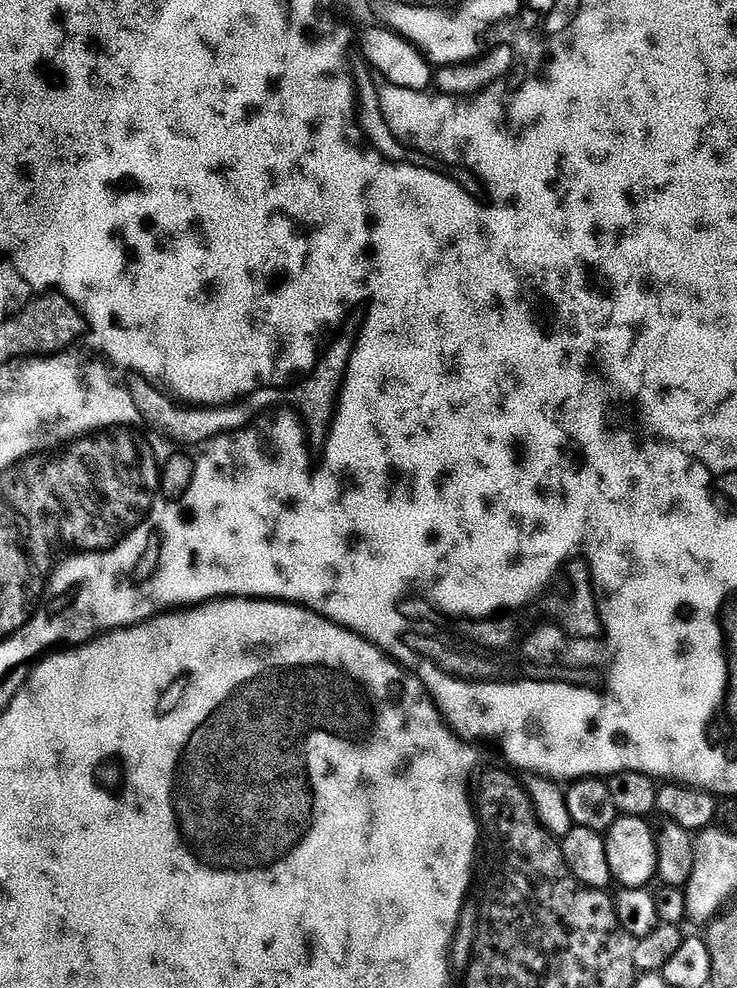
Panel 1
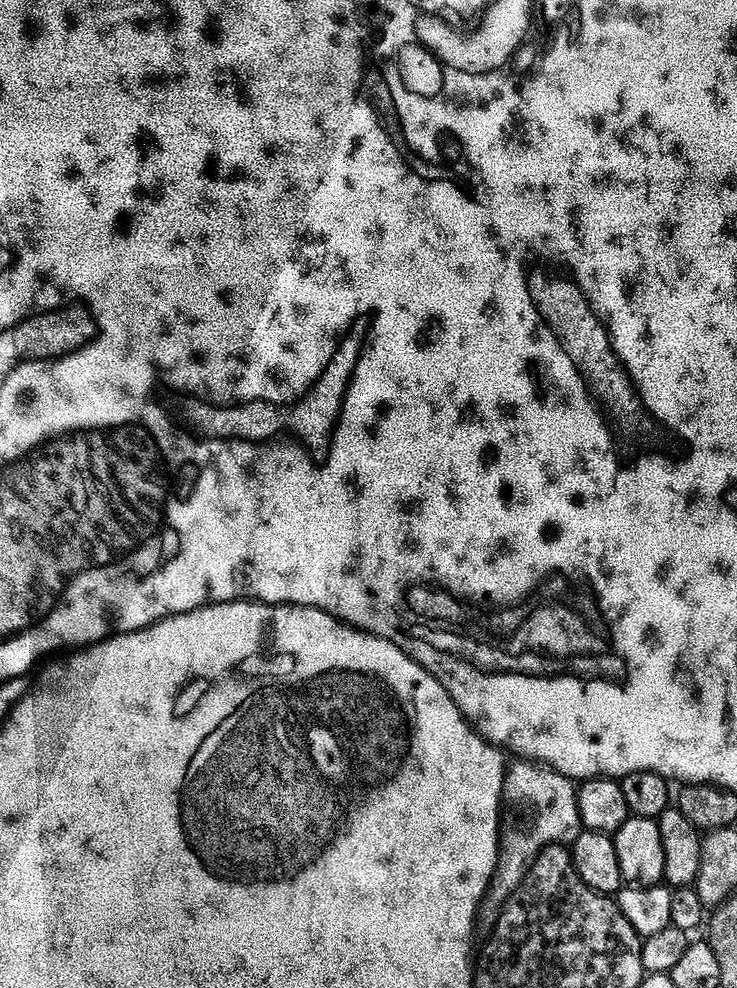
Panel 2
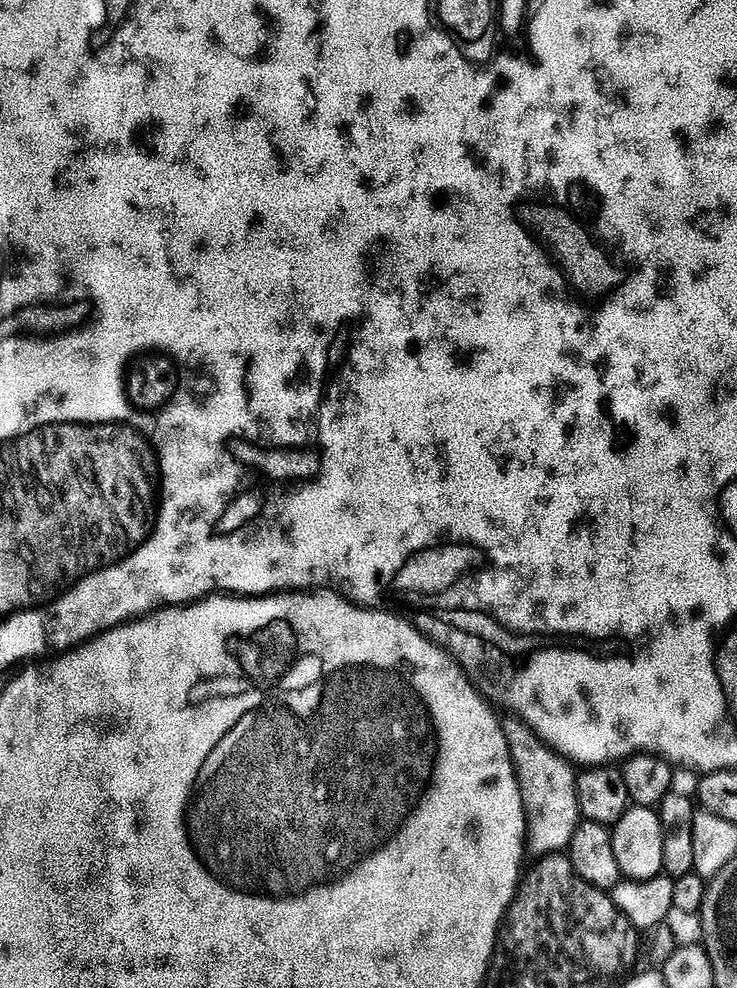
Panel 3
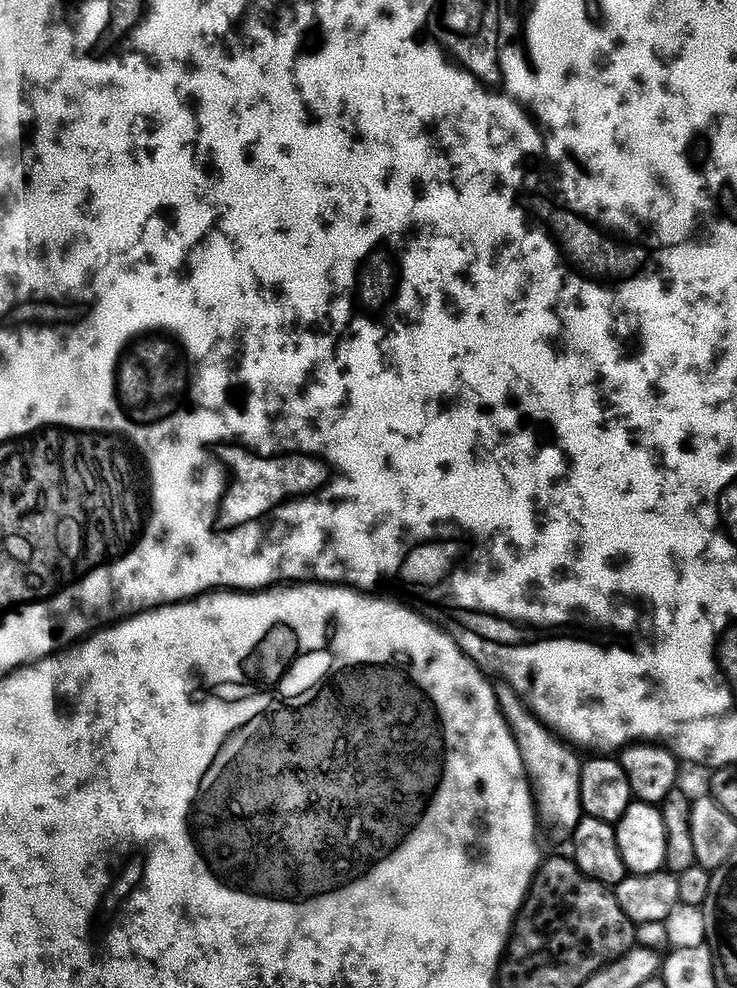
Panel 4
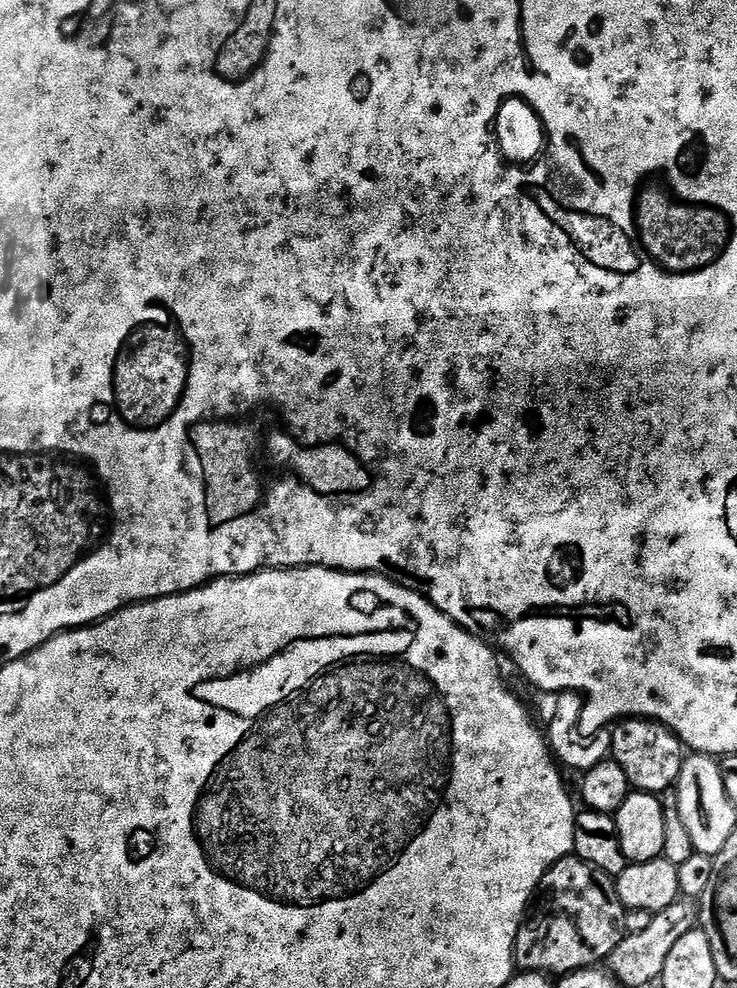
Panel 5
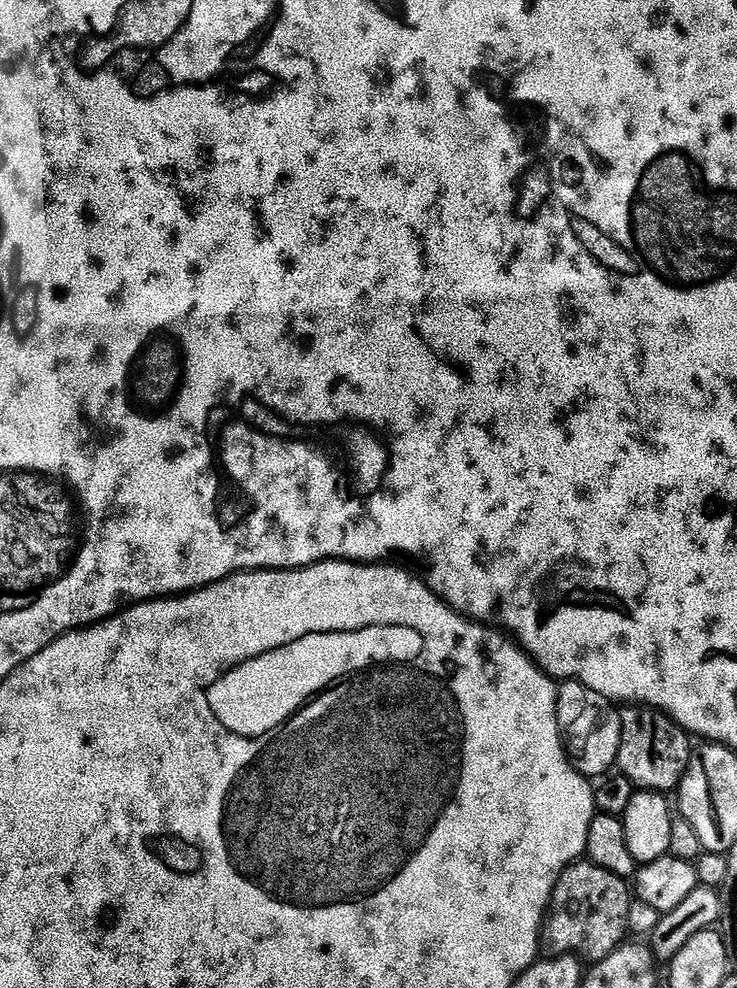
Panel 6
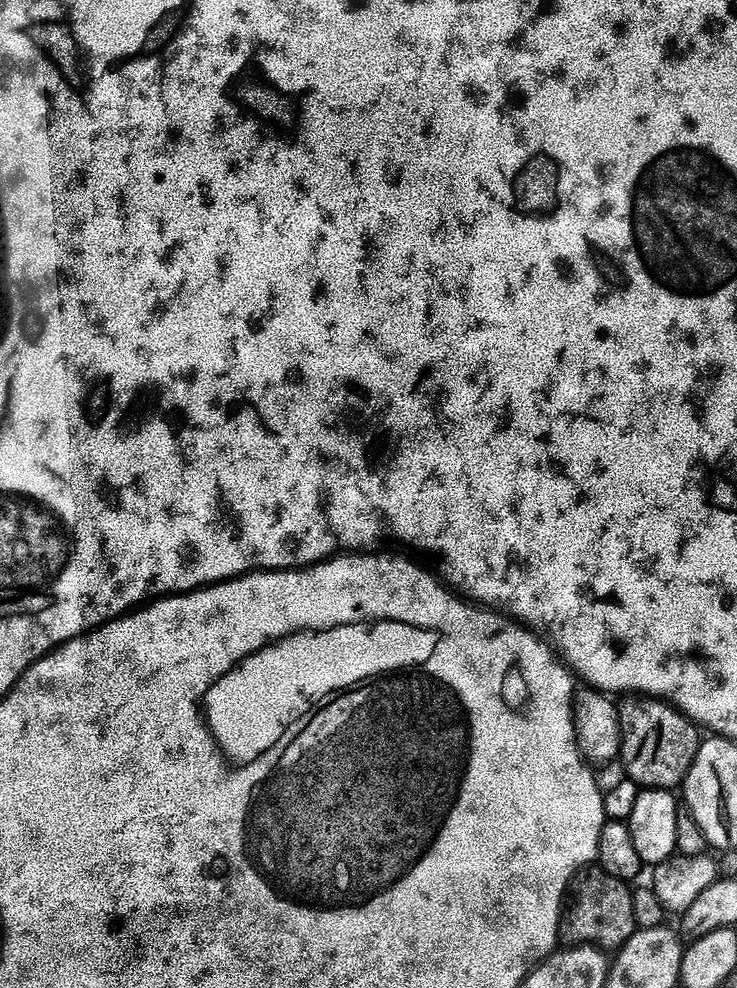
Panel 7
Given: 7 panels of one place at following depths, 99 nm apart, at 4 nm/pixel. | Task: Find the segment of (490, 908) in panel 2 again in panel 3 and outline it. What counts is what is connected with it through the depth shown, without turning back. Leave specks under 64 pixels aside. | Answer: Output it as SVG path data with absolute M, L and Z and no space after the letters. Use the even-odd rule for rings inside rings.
M521 724L514 726L507 729L506 735L520 792L523 794L526 844L529 853L533 853L535 859L541 860L545 856L565 851L582 822L577 798L577 773L569 761L557 756L534 735L531 728Z

